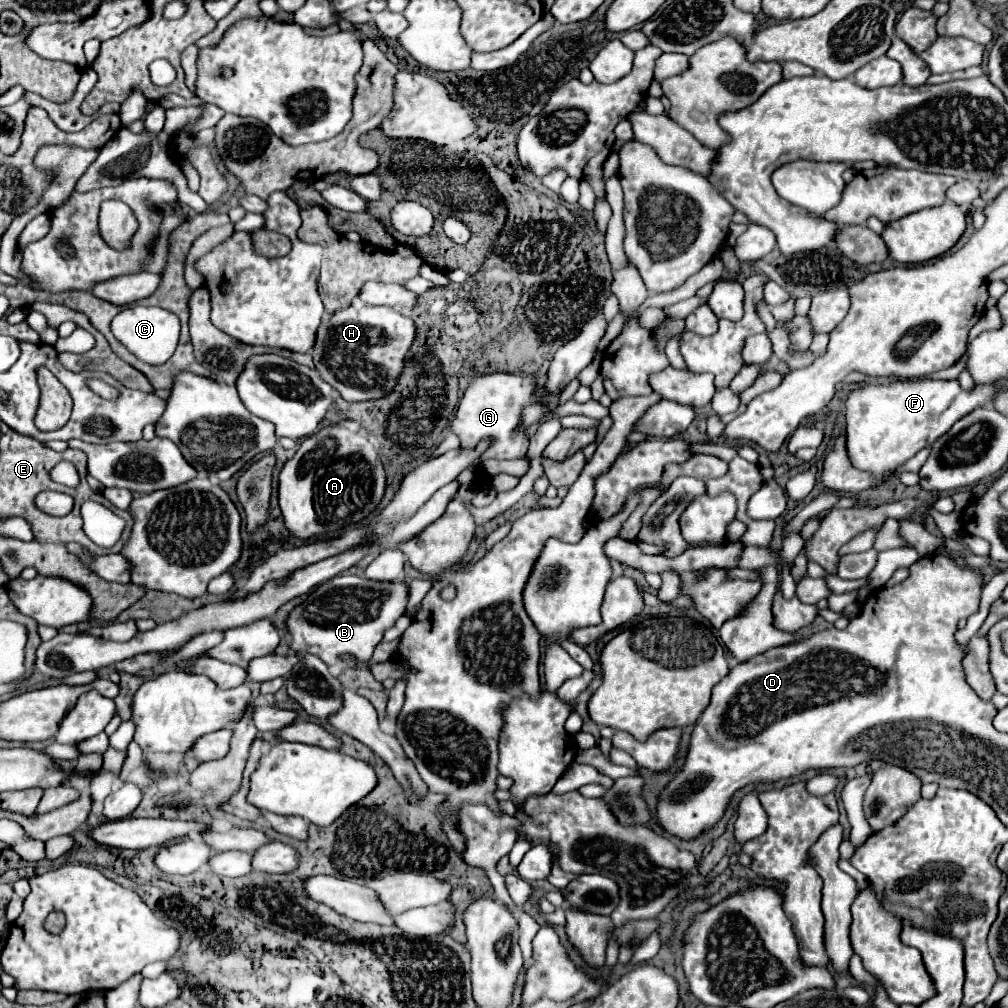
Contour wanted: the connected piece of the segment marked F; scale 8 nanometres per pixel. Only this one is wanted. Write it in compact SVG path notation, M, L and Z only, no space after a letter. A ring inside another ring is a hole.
M920 378L920 380L892 380L886 384L862 384L850 390L846 400L846 450L852 464L860 470L868 470L874 476L882 476L894 472L900 464L912 458L918 450L938 440L946 434L954 422L964 418L976 408L988 406L996 400L996 396L1004 388L996 384L974 384L972 390L964 390L958 380L936 380L936 378Z

